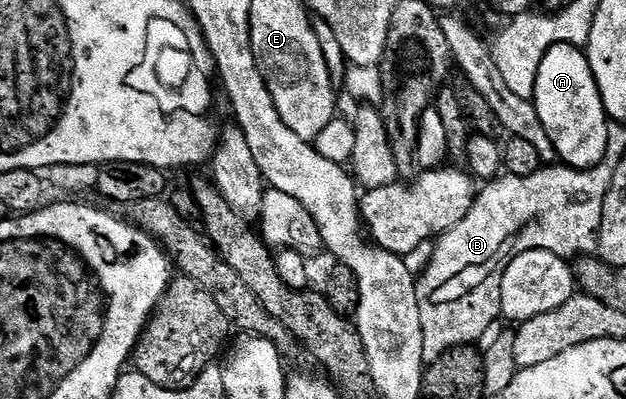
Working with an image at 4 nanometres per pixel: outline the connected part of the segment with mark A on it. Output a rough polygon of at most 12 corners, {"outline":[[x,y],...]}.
{"outline":[[579,47],[548,48],[532,101],[565,165],[591,170],[610,127]]}

